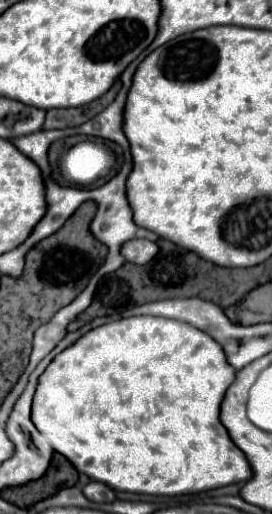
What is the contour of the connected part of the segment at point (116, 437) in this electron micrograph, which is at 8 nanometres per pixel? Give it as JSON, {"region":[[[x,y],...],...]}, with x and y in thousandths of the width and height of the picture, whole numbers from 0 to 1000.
{"region":[[[471,617],[324,644],[316,652],[301,652],[287,663],[272,663],[257,675],[243,675],[228,687],[213,687],[191,698],[191,706],[140,737],[140,753],[118,784],[118,823],[199,870],[199,877],[228,881],[279,909],[279,916],[324,924],[346,936],[375,936],[397,947],[419,947],[419,955],[478,955],[478,959],[529,959],[529,963],[735,959],[735,955],[824,947],[846,940],[897,940],[926,924],[904,885],[860,866],[860,858],[846,854],[831,831],[809,823],[809,811],[801,811],[809,784],[853,741],[860,741],[860,718],[838,710],[816,675],[787,660],[772,660],[772,652],[757,652],[750,644],[728,644],[721,636],[684,632],[669,625],[603,621],[603,617]]]}

